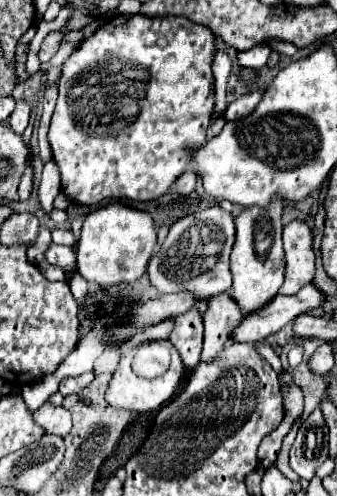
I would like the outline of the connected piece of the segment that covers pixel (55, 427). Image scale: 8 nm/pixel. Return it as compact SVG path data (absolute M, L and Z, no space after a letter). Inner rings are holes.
M46 401L40 409L34 411L34 421L40 427L44 427L46 433L60 435L60 437L66 437L70 433L70 427L72 427L70 411L64 407L56 407L50 401Z

